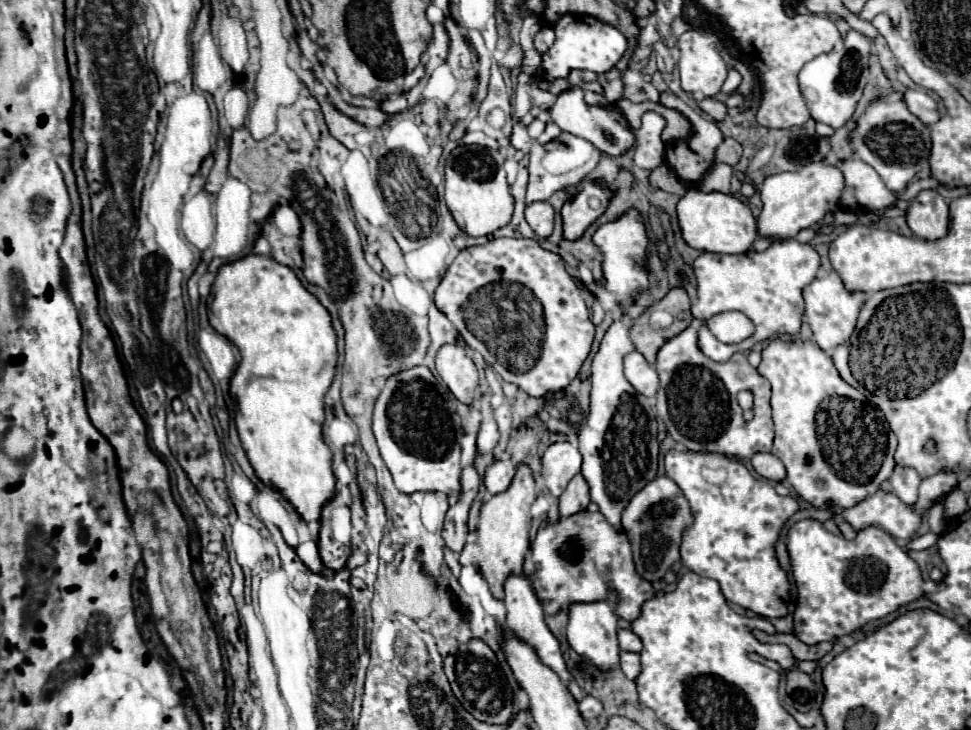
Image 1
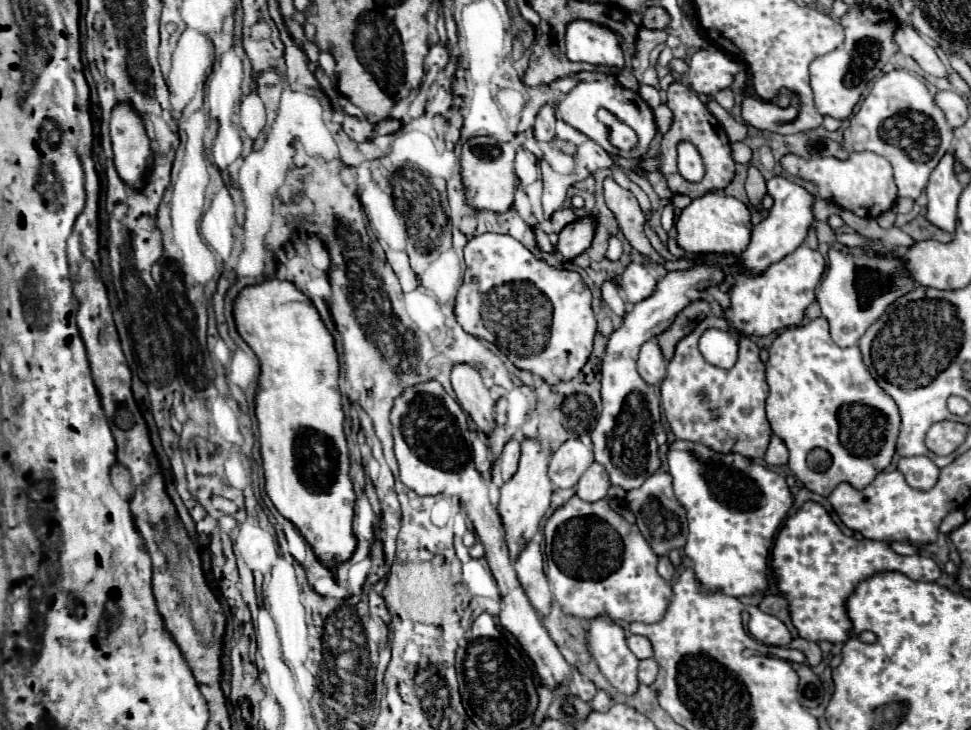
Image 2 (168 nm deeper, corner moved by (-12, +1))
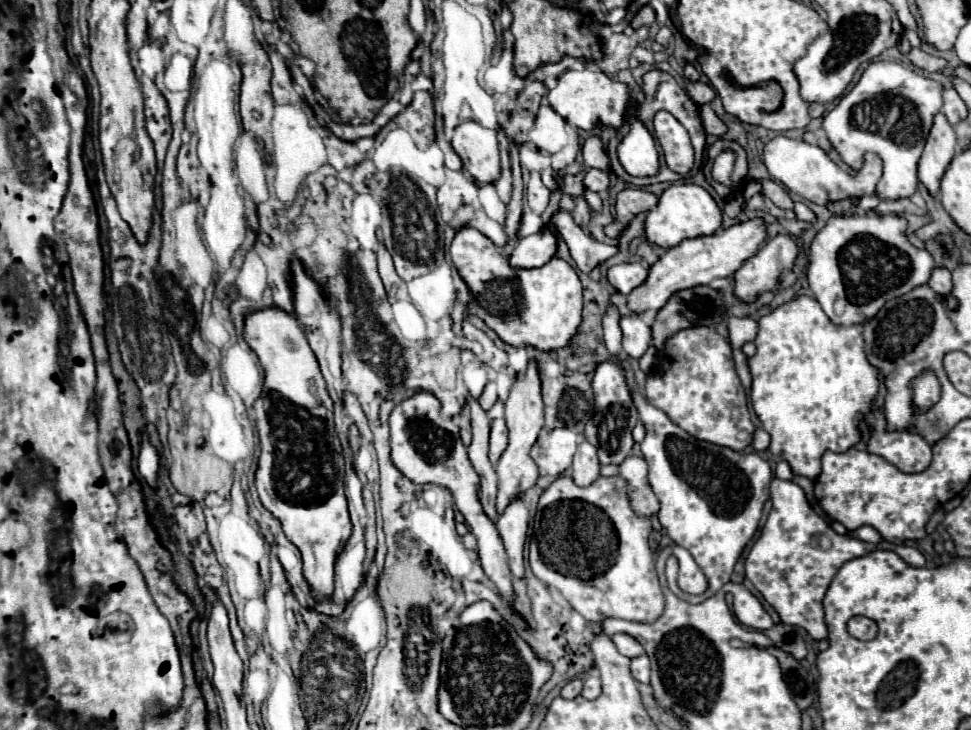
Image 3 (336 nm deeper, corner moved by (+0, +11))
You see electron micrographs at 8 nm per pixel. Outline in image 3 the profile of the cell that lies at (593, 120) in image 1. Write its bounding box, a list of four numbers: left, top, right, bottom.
[548,70,636,130]

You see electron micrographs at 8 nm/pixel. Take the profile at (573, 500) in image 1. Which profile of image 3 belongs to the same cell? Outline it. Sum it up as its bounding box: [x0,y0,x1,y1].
[572,442,600,486]

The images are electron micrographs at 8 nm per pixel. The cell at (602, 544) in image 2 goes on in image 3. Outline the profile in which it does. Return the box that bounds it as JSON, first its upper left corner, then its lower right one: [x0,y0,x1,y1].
[530,476,664,622]

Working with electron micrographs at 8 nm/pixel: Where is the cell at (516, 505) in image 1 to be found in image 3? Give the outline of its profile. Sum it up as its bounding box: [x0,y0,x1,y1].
[496,362,544,514]

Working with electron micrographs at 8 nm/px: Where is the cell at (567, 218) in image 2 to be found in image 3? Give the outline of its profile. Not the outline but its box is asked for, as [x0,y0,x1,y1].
[550,210,618,272]

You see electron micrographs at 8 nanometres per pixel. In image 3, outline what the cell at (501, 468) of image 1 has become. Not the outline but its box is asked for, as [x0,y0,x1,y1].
[490,420,508,464]

